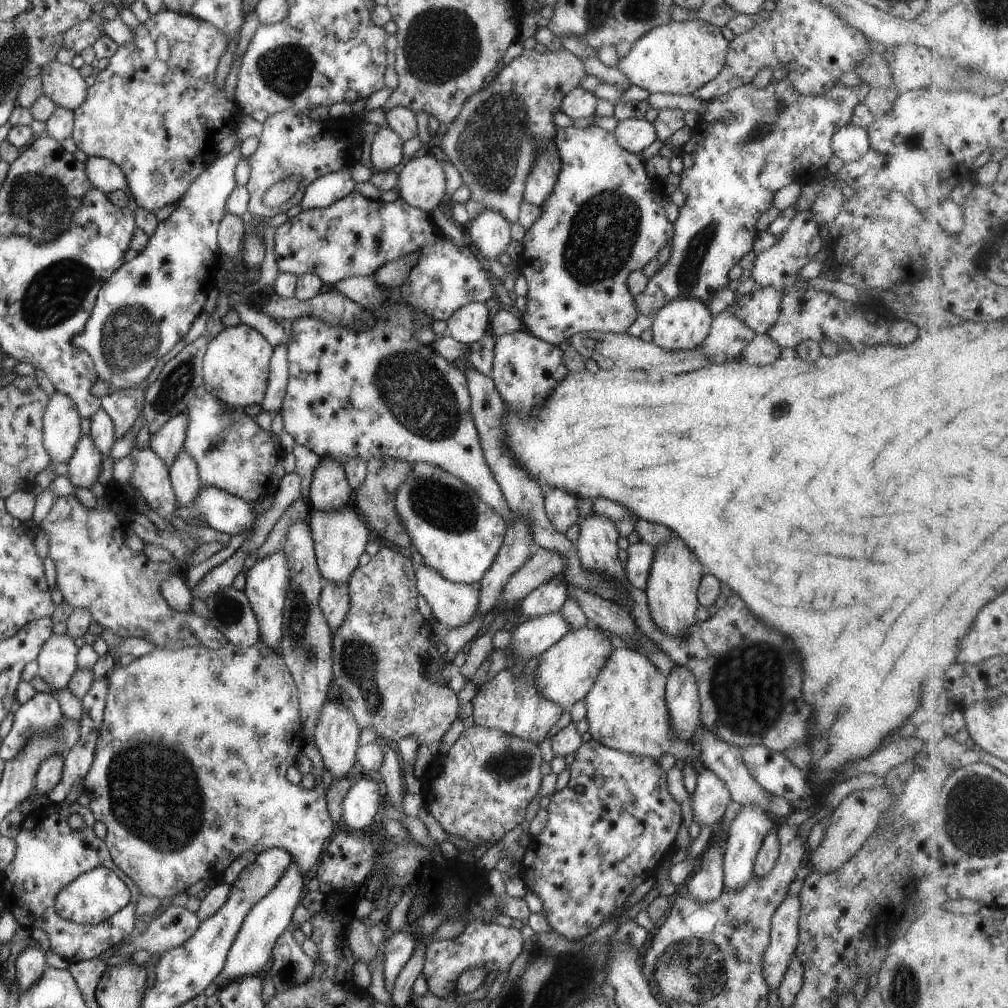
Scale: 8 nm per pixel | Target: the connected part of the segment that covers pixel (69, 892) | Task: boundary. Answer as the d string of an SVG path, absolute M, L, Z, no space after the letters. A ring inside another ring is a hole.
M97 866L74 882L67 884L56 896L55 908L60 918L74 923L90 925L98 924L110 918L115 912L124 908L130 899L131 892L128 886L120 880L117 872L103 866Z

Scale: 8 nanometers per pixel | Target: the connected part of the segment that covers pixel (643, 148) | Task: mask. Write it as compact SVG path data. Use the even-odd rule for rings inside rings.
M624 119L613 130L618 144L632 153L647 153L657 145L656 130L646 119Z

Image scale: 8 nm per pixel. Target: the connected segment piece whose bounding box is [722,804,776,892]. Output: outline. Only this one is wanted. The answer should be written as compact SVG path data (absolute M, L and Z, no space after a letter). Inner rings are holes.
M748 804L748 806L742 806L739 813L732 820L725 840L724 864L722 864L722 868L724 868L723 888L726 888L726 890L738 892L752 878L756 854L758 854L765 836L776 826L769 813L768 810L764 810L756 804Z

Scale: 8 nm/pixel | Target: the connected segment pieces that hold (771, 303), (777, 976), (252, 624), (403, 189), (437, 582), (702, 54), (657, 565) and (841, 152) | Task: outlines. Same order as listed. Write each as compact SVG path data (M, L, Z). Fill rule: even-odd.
M756 286L744 295L737 295L734 302L727 306L724 310L736 314L750 330L753 330L756 335L767 333L773 324L776 324L776 318L780 316L780 306L782 300L782 292L772 286Z
M788 896L782 904L774 911L772 916L772 926L770 930L770 944L762 956L762 966L764 966L764 980L770 990L777 990L782 982L784 973L788 968L790 959L795 955L798 944L798 922L800 922L800 897Z
M234 587L206 598L207 619L227 638L228 643L251 647L260 642L260 628L245 591Z
M432 152L410 157L398 175L396 189L404 203L428 213L434 212L446 192L446 174L439 155Z
M425 563L416 567L418 592L426 597L433 616L442 625L455 629L477 616L480 583L462 584L446 580Z
M700 19L667 20L636 40L630 52L618 59L616 68L626 74L630 84L650 93L692 94L720 74L726 64L729 46L722 29L716 25Z
M674 534L672 540L668 540L668 544L656 547L656 556L652 560L645 592L650 616L664 634L674 638L686 638L688 628L697 622L696 610L700 605L697 592L704 573L705 569L696 558L696 554L680 536Z
M848 123L834 133L831 140L833 154L844 163L862 158L870 150L869 134L865 128Z

